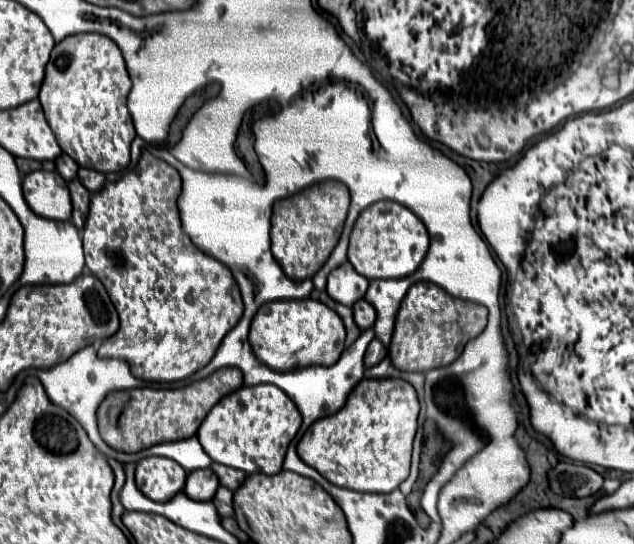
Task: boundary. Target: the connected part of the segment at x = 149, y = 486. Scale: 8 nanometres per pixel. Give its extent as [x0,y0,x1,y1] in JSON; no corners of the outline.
[136,457,186,501]

